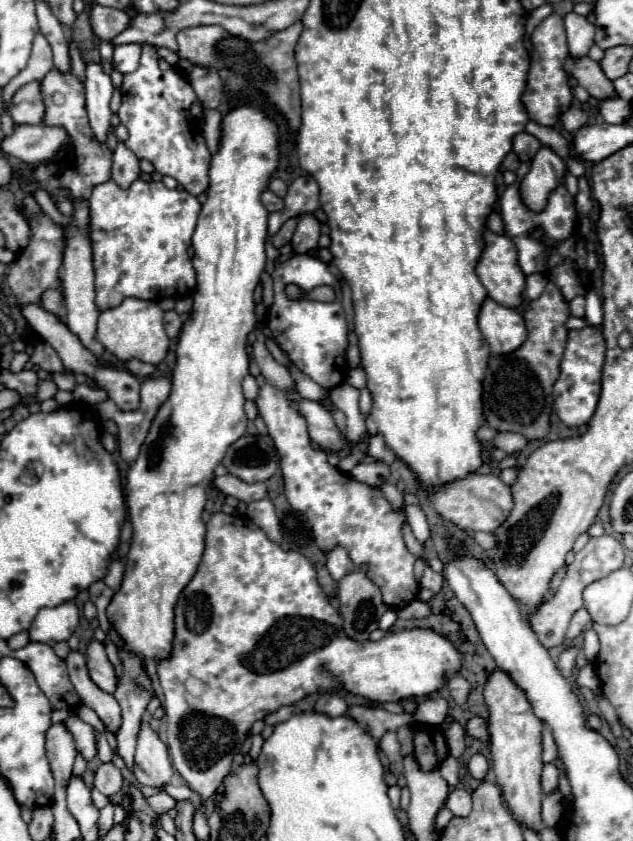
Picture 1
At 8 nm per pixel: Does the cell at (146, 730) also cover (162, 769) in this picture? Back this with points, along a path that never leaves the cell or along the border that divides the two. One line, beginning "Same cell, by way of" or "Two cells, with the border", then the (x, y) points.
Same cell, by way of (144, 750)

